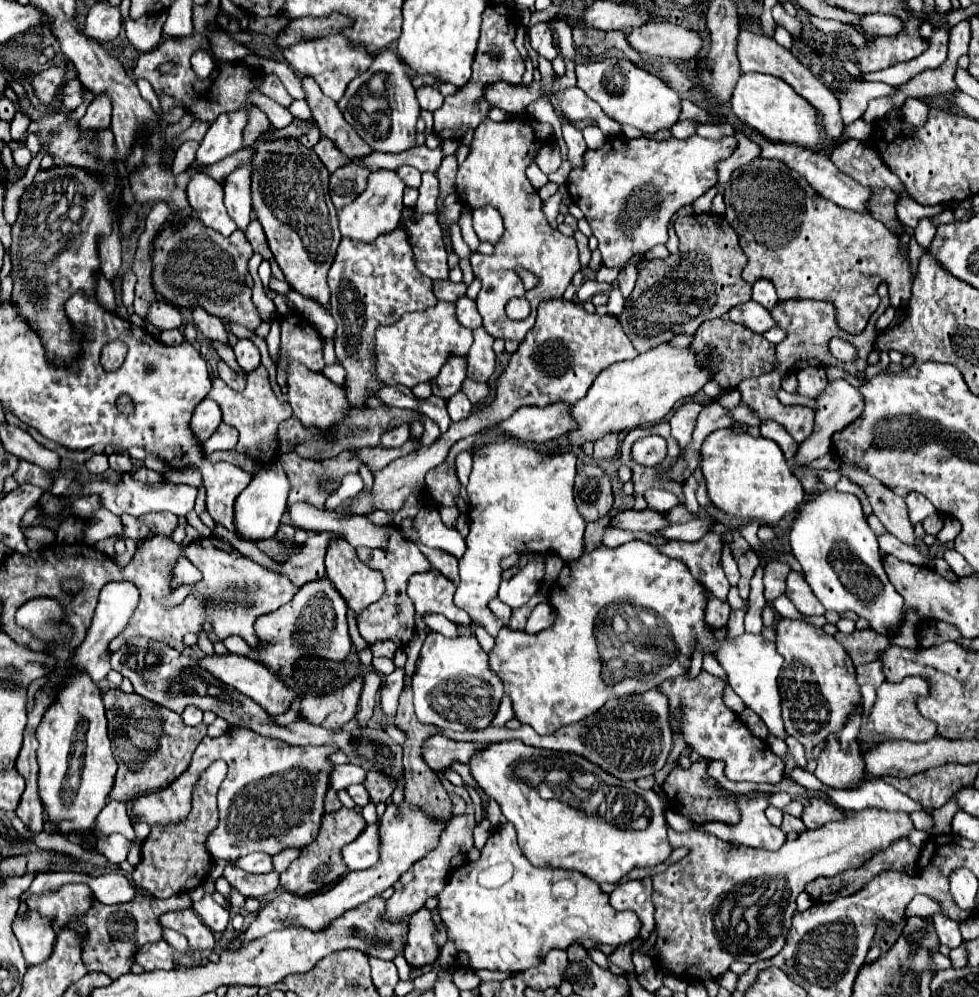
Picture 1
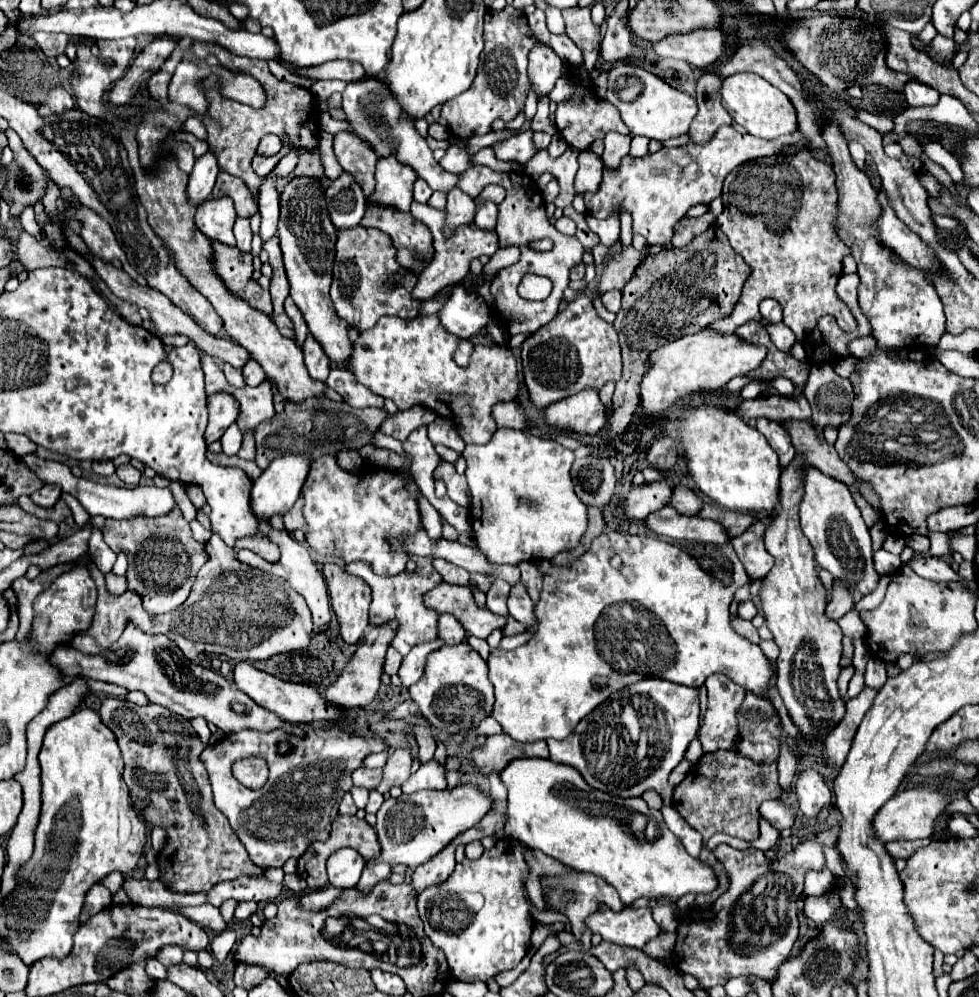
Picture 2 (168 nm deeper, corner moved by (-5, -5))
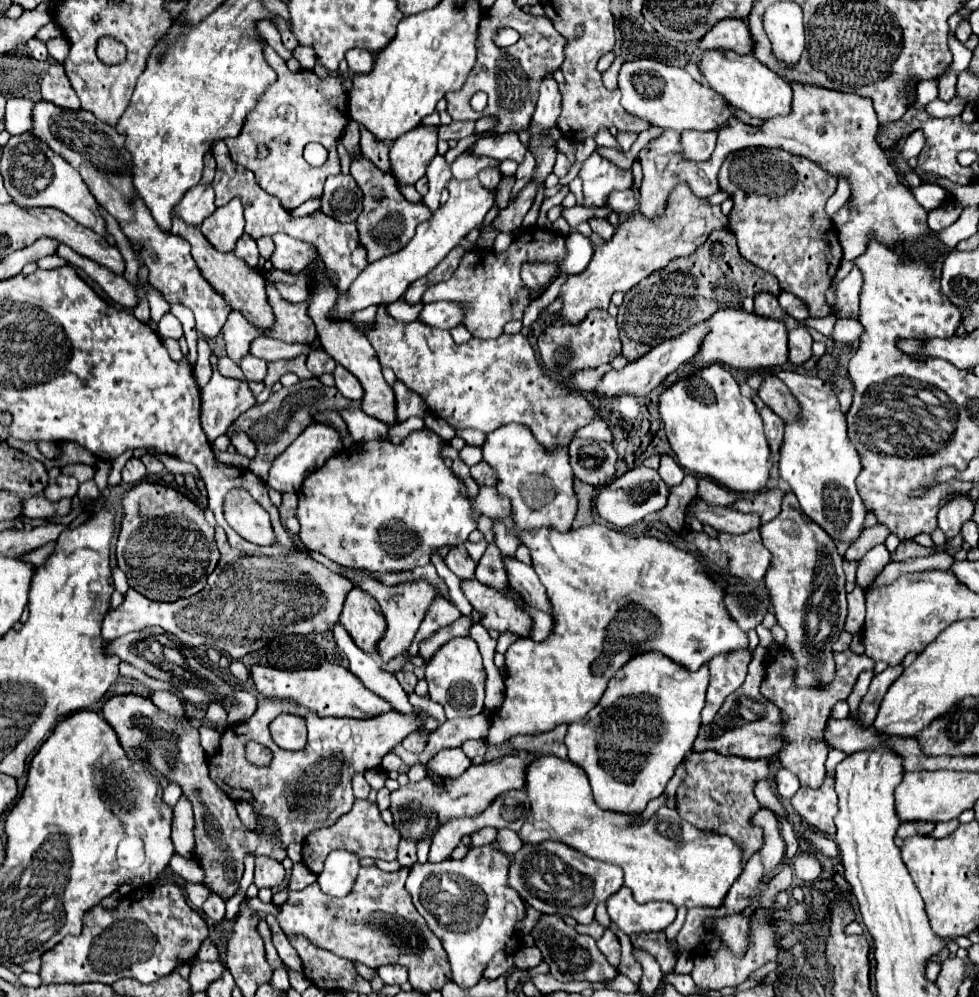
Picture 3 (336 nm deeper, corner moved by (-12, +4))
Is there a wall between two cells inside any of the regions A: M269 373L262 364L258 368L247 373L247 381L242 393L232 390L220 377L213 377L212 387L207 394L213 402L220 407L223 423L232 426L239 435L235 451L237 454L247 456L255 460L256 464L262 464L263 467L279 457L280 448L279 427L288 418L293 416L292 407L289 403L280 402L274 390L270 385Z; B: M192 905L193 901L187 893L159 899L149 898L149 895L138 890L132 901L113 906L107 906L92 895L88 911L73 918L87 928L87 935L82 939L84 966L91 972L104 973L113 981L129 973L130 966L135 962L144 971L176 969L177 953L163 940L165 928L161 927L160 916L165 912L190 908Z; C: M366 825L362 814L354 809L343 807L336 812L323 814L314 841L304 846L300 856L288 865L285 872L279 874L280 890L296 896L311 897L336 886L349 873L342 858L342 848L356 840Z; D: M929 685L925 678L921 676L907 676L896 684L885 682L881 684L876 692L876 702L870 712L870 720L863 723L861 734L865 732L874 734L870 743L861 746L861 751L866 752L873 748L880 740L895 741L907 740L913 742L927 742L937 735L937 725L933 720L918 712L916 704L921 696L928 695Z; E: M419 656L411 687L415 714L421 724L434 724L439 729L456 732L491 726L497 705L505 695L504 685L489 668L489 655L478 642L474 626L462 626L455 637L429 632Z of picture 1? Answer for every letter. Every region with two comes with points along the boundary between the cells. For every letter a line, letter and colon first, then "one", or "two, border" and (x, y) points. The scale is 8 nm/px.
A: one
B: two, border (162, 939), (145, 943), (133, 955), (135, 961)
C: one
D: one
E: one

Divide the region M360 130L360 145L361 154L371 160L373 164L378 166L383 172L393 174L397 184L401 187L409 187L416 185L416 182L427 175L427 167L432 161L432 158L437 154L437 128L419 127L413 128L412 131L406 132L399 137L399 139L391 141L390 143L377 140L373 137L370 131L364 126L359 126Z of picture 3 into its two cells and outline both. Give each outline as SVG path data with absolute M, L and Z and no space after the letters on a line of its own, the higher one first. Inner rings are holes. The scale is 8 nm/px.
M359 126L361 154L371 160L383 172L391 173L389 167L389 145L390 143L377 140L364 126Z
M419 127L406 132L389 145L391 174L401 187L416 185L427 175L427 167L437 154L437 128Z

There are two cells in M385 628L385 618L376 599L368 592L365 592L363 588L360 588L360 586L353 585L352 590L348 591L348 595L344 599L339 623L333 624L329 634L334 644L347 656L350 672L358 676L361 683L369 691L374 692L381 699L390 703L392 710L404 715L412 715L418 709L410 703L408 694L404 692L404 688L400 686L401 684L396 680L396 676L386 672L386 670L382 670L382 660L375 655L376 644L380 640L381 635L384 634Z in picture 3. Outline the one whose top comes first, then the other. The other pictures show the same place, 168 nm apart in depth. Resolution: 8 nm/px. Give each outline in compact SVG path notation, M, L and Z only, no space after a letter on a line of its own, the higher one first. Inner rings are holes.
M353 585L344 599L339 624L359 648L369 653L375 653L376 644L386 628L378 602L358 585Z
M339 623L333 624L329 634L334 644L347 656L350 672L358 676L369 691L390 703L392 710L396 712L404 715L417 712L418 709L410 703L408 694L404 692L396 676L382 670L382 660L375 653L364 652L359 648Z

